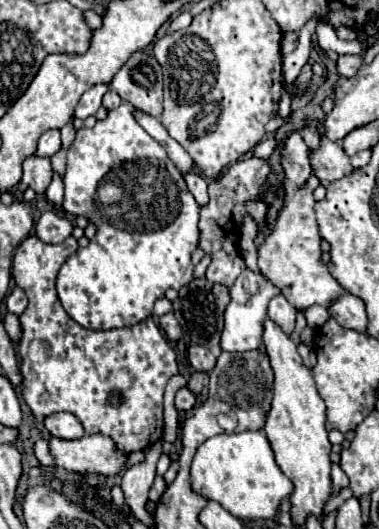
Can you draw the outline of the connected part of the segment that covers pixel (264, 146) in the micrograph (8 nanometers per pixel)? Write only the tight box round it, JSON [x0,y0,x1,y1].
[253,139,276,159]

